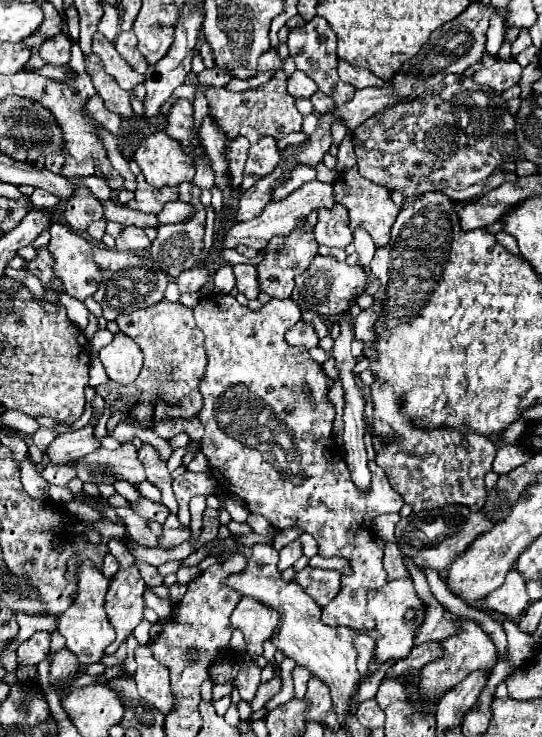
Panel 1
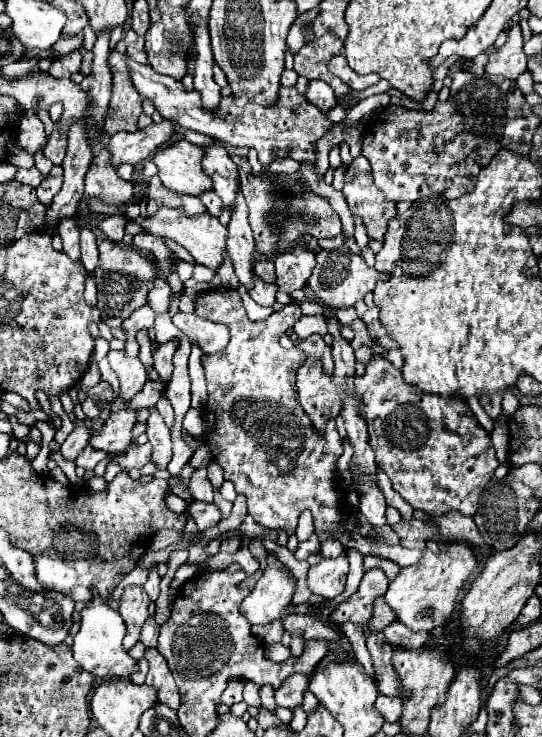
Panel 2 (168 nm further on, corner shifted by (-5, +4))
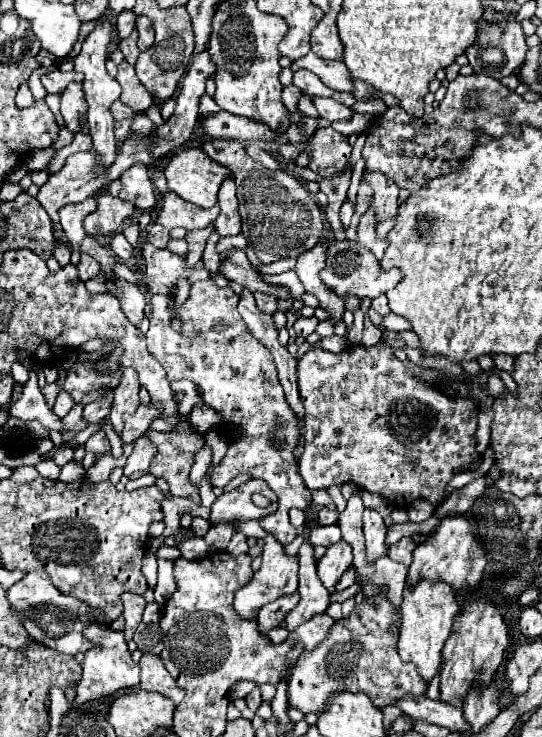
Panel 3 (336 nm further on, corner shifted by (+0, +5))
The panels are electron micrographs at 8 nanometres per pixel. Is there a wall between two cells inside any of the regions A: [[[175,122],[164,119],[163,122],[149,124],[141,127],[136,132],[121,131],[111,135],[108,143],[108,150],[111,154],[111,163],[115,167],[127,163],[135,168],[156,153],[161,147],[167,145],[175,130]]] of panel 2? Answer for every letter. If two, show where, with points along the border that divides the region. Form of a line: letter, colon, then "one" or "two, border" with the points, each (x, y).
A: one

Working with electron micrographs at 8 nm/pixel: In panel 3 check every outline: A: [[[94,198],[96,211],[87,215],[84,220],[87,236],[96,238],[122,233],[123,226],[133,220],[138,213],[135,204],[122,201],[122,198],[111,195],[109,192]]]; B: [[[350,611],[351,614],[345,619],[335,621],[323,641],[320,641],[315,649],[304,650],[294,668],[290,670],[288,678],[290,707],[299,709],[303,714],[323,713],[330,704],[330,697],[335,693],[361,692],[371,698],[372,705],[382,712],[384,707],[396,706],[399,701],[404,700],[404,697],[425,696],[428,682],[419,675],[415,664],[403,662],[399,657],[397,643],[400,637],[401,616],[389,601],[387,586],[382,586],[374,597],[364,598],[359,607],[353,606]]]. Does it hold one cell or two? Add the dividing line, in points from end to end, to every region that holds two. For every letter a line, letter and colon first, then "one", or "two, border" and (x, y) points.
A: one
B: one

